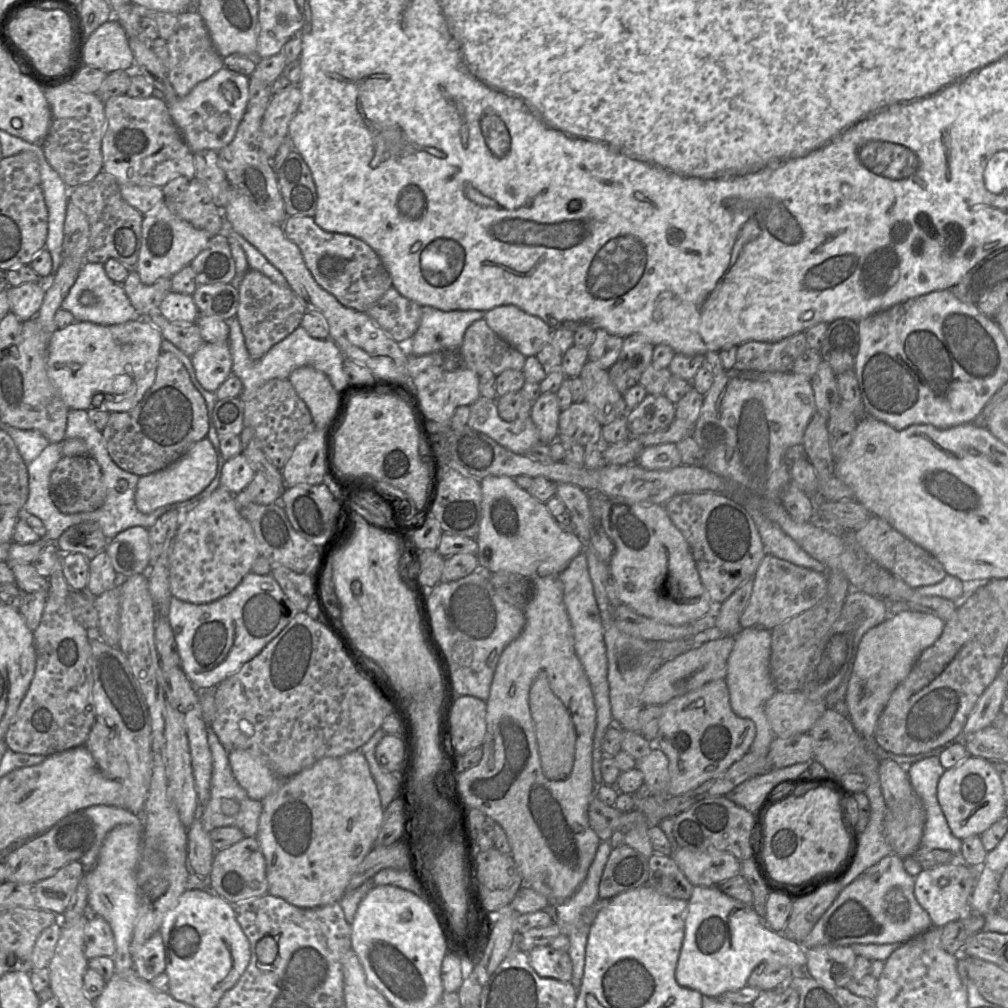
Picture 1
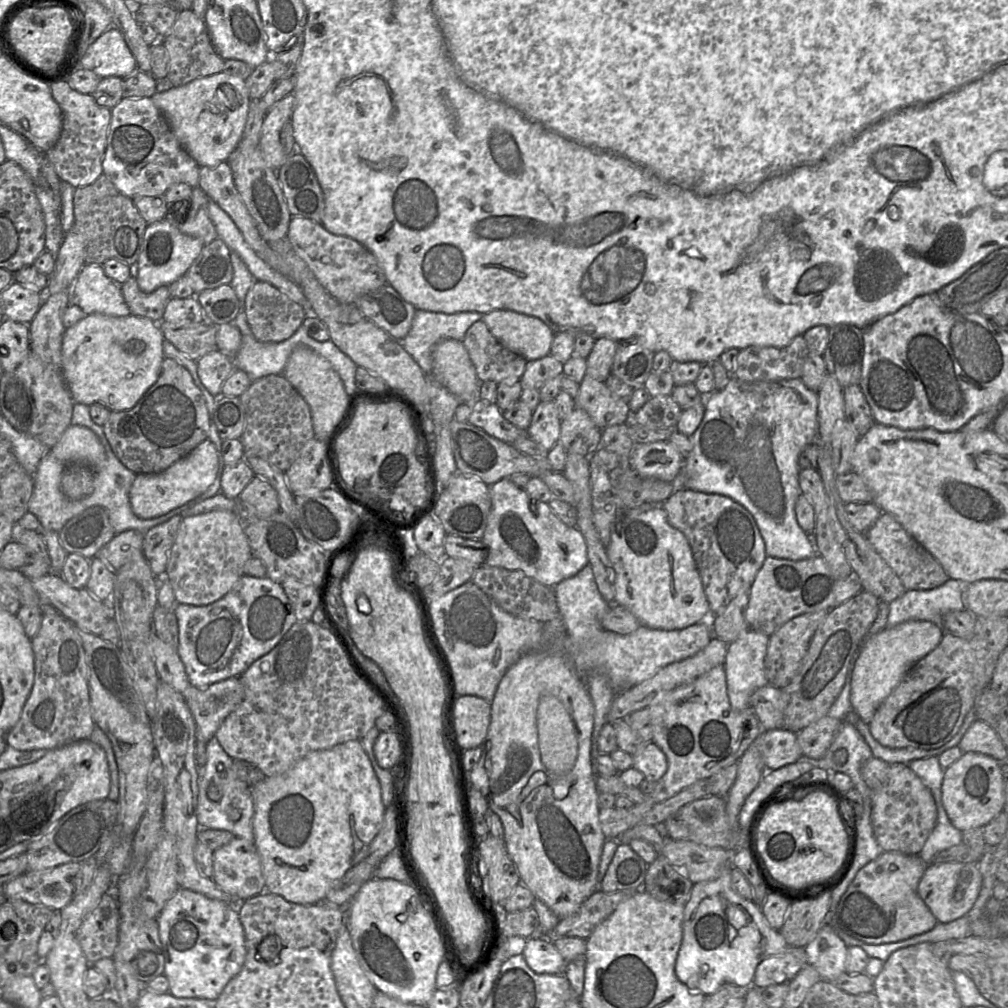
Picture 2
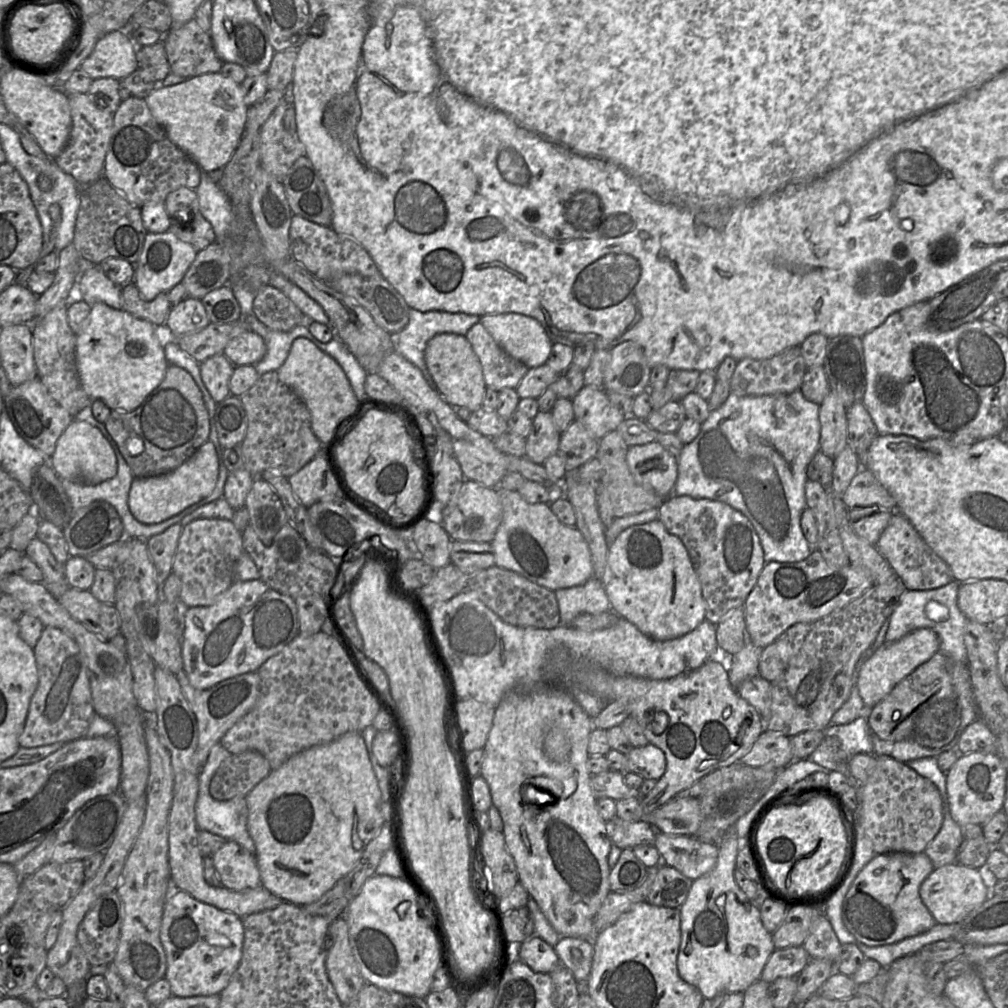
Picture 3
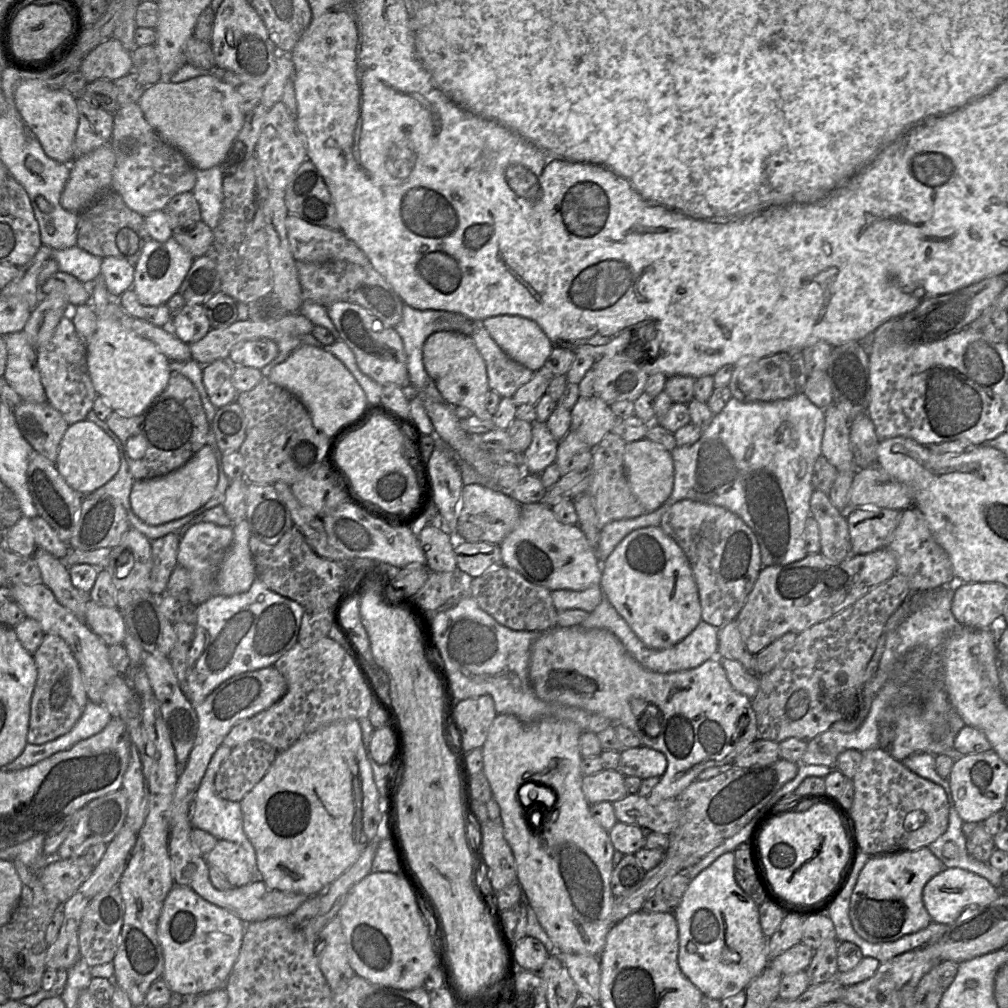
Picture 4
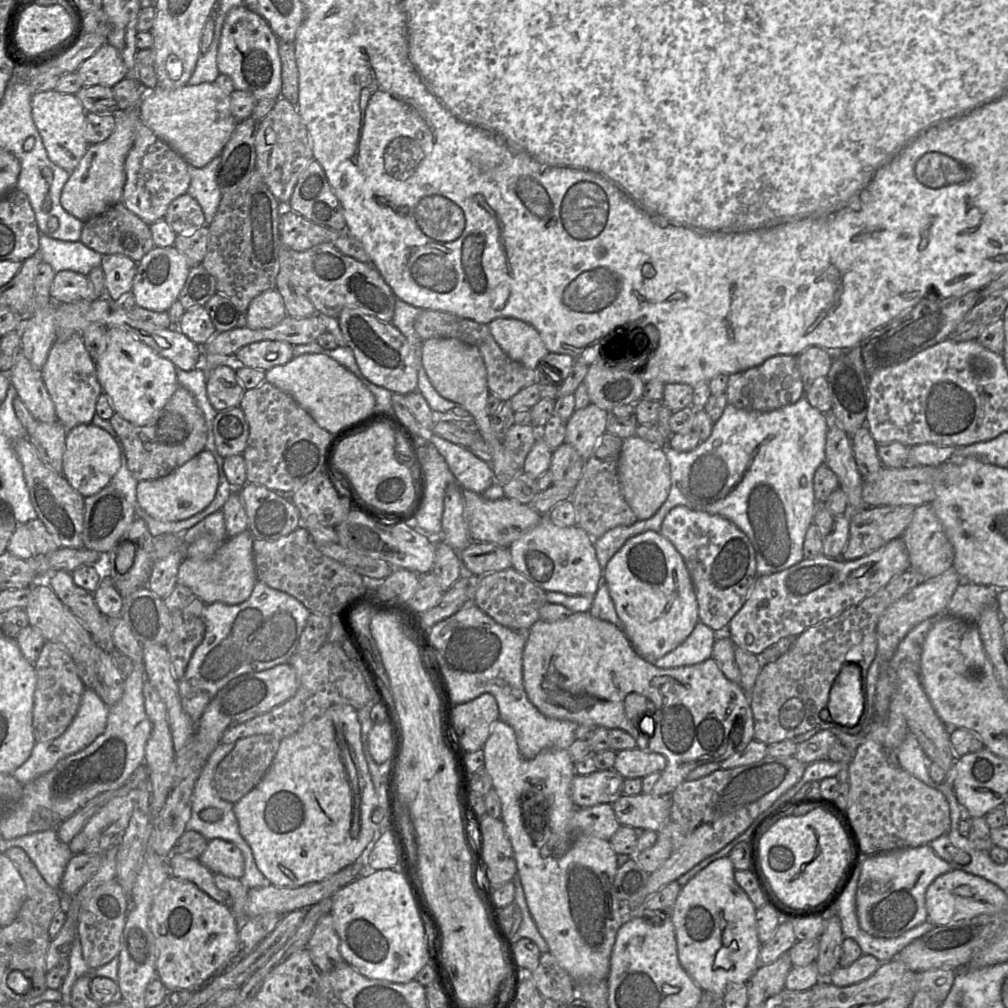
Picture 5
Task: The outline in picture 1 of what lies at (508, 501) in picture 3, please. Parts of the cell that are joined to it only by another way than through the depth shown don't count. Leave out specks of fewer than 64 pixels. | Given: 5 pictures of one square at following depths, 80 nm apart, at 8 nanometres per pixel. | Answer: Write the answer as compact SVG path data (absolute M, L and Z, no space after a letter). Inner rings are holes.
M488 476L481 481L482 519L476 541L479 546L477 558L479 570L490 572L511 572L526 578L561 574L569 562L584 550L585 543L574 531L564 529L543 503L529 491L521 488L509 476Z

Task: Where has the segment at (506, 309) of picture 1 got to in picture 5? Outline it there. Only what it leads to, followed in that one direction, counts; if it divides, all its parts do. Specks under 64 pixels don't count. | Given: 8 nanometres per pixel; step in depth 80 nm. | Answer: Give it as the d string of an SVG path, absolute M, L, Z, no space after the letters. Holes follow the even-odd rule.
M496 318L488 323L490 333L500 348L514 361L536 369L548 350L529 323L515 318Z

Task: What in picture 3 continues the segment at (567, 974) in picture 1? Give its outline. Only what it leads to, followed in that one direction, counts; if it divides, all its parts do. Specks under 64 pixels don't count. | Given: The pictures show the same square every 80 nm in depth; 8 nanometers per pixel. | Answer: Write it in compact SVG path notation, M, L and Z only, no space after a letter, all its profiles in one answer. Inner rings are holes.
M536 935L521 943L519 959L537 973L550 973L560 965L554 947Z

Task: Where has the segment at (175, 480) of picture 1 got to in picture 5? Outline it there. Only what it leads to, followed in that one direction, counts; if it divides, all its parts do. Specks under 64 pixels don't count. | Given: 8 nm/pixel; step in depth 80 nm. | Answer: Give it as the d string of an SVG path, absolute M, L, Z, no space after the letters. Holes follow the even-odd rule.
M204 449L185 464L165 477L137 483L136 497L139 506L152 518L163 522L186 520L203 511L214 499L219 474L210 451Z

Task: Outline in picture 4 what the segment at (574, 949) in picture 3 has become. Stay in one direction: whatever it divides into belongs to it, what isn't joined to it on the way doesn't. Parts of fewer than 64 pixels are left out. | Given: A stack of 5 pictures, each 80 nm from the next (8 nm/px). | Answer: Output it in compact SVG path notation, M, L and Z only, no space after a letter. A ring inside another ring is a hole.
M558 953L580 994L598 1001L601 968L597 956Z

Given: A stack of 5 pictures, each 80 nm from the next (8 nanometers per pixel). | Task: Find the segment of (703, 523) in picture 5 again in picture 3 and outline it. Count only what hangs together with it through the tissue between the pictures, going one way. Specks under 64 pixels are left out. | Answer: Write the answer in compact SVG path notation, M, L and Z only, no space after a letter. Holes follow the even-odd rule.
M673 495L665 499L658 509L659 509L659 520L664 524L665 528L671 534L676 535L681 539L694 565L695 571L701 583L702 596L706 603L705 619L717 625L733 609L744 606L744 603L749 593L752 591L753 587L755 586L757 579L765 565L763 548L755 528L753 527L749 519L740 511L732 508L731 506L729 506L724 502L710 500L710 499L695 499L686 495L683 495L683 496Z

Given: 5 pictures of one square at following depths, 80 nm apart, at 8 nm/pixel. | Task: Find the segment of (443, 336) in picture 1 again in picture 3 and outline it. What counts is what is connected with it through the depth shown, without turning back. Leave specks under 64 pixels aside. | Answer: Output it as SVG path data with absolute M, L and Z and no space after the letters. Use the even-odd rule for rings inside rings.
M410 307L409 322L398 333L391 333L394 349L417 366L433 388L436 384L425 362L427 342L437 334L455 333L466 336L469 329L480 321L477 315L445 311L421 312Z

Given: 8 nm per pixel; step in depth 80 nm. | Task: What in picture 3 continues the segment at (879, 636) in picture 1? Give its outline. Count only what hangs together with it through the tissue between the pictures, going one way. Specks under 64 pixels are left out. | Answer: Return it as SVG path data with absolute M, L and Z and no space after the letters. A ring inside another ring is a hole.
M929 628L913 630L892 643L883 643L867 659L858 673L857 688L863 703L868 708L875 707L890 691L918 666L928 661L939 650L937 634Z

